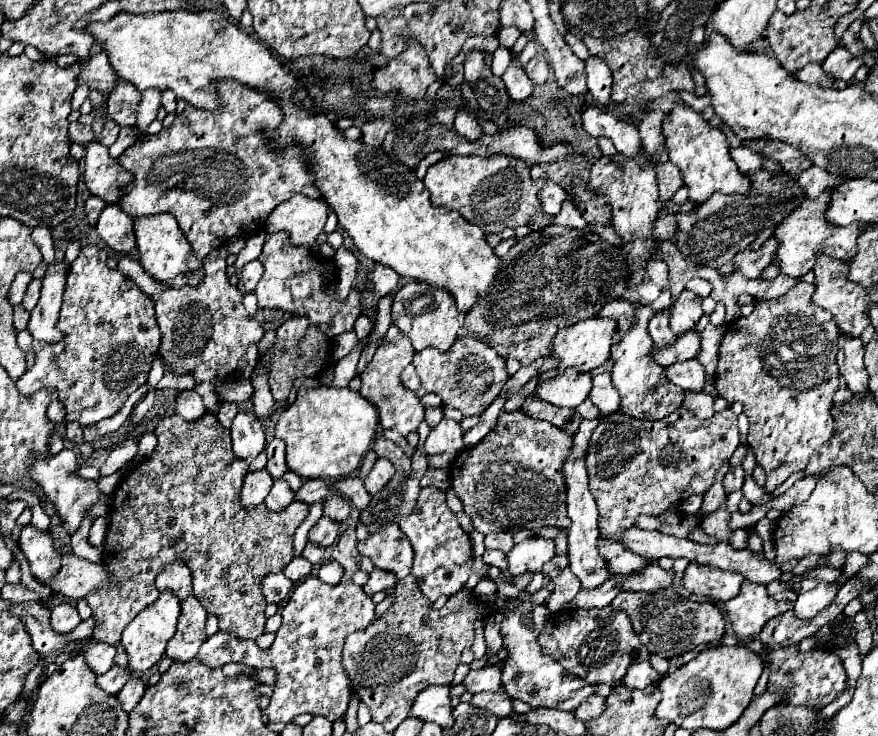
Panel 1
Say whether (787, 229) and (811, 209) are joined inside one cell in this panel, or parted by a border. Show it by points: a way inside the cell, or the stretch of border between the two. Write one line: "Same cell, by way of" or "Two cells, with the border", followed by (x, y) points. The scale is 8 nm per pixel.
Same cell, by way of (788, 228)

